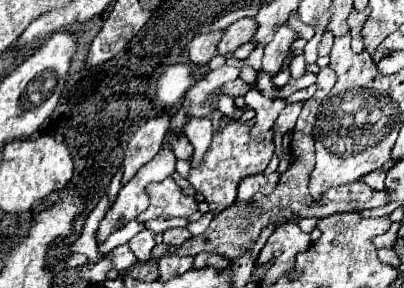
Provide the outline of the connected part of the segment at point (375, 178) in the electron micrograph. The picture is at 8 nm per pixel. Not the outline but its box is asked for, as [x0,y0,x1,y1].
[361,171,385,191]

